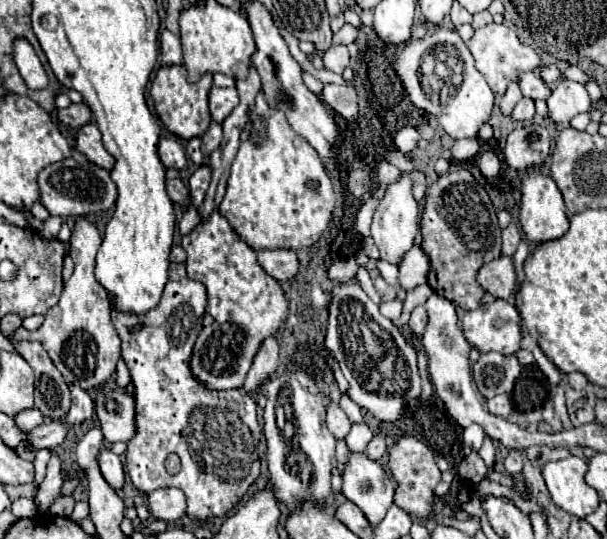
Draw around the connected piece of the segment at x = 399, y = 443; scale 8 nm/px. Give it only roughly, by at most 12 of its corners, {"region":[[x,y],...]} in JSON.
{"region":[[407,435],[387,449],[393,503],[429,517],[441,481],[435,455]]}

